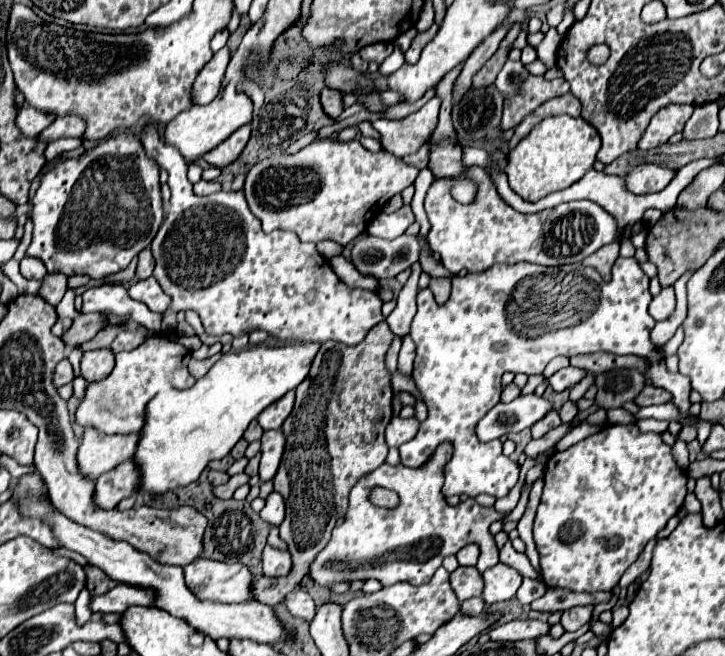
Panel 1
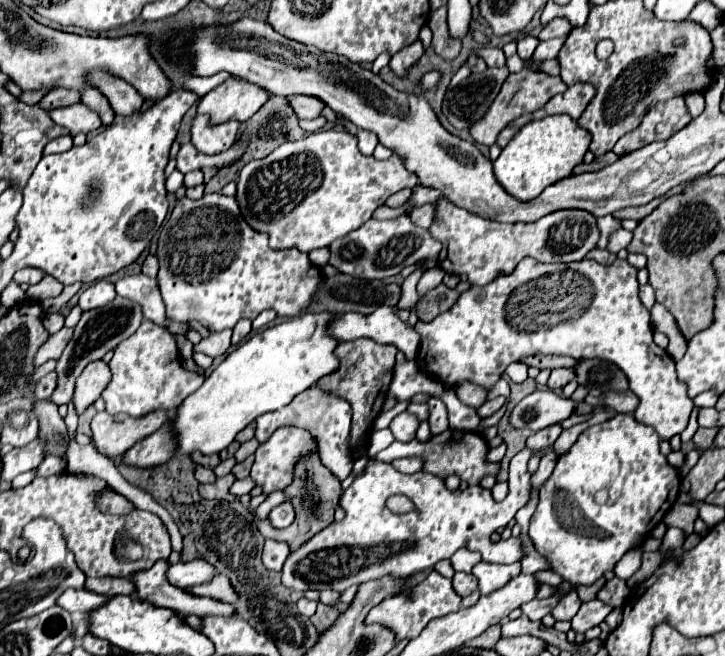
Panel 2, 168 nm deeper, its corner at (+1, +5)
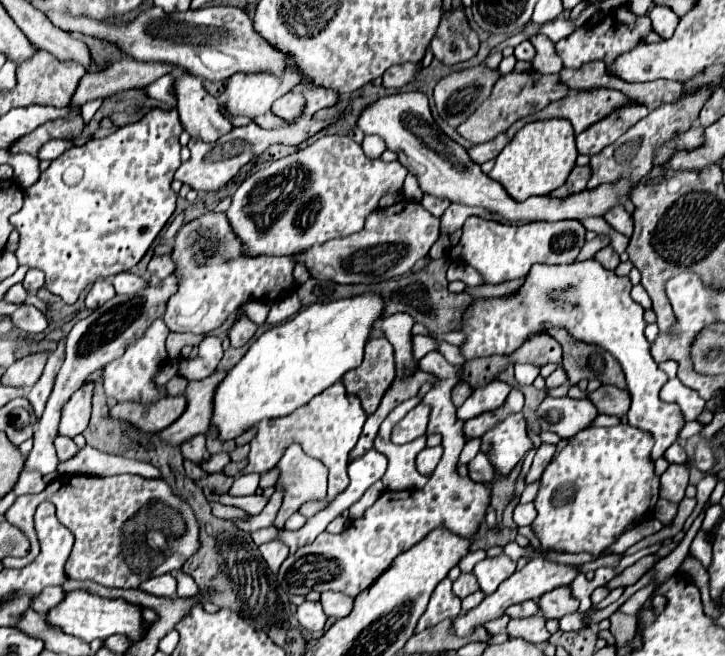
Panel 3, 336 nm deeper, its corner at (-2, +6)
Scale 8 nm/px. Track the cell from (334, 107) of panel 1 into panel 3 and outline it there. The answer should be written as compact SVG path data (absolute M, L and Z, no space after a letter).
M287 92L279 100L275 100L271 106L271 112L279 118L285 118L285 120L297 118L299 110L303 110L303 96L295 94L295 92Z

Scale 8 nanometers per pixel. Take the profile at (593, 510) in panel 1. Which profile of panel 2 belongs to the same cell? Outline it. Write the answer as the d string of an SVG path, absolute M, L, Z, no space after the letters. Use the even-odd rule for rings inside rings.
M618 413L616 417L582 431L570 451L558 457L552 475L540 487L540 503L530 519L530 539L538 553L546 557L550 571L572 585L592 585L604 577L606 571L612 571L626 551L644 543L652 529L664 519L666 511L676 503L678 493L680 471L660 453L660 435L656 435L656 429L638 423L630 413ZM598 489L608 491L608 501L604 505L594 503L594 493Z

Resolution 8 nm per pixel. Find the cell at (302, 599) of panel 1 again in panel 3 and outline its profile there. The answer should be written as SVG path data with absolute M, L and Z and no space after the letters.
M303 602L301 606L297 606L295 614L297 614L299 624L309 632L323 630L323 626L327 622L327 616L321 608L321 602Z

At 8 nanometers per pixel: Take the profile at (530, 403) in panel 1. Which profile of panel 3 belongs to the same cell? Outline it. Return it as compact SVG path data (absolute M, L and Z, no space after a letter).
M545 398L537 408L541 430L551 430L559 434L561 440L573 438L577 432L589 428L599 416L597 408L589 398Z

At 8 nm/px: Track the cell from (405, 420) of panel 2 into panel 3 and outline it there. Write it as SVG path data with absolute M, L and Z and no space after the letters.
M419 404L413 410L409 410L407 416L393 426L391 442L393 444L407 444L407 442L413 442L415 438L423 436L427 430L429 412L431 412L431 406L425 406L425 404Z

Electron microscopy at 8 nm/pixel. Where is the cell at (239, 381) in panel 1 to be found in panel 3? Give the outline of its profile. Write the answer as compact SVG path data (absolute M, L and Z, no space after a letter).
M369 292L327 304L311 304L295 318L263 332L219 384L211 428L217 428L219 438L225 442L265 418L281 418L305 406L341 380L345 372L361 364L371 328L383 310L385 300L381 294Z

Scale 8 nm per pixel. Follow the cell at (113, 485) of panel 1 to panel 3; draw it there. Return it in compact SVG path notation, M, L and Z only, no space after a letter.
M217 370L205 380L189 382L185 390L187 410L177 422L173 422L169 428L159 432L159 436L165 442L179 446L185 440L197 434L205 434L209 430L211 418L213 418L213 394L215 394L215 388L221 384L221 380L227 376L227 372L229 370Z

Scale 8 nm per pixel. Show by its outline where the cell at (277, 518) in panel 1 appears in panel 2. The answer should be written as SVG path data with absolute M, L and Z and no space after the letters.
M284 501L284 503L276 505L276 507L270 511L270 523L272 523L274 527L278 527L278 529L288 527L292 521L294 521L294 511L292 511L290 501Z

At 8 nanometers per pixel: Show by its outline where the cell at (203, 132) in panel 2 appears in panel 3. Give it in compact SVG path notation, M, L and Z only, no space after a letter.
M177 74L173 84L173 96L177 98L177 112L183 128L191 136L199 136L205 142L227 134L233 126L219 114L217 100L203 88L203 80L193 74Z

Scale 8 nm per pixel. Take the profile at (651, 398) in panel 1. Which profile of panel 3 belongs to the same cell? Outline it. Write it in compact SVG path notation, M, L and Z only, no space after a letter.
M601 386L595 392L589 394L589 400L595 404L595 408L601 414L609 414L609 416L619 416L623 418L629 410L631 404L631 396L627 390L615 388L615 386Z

